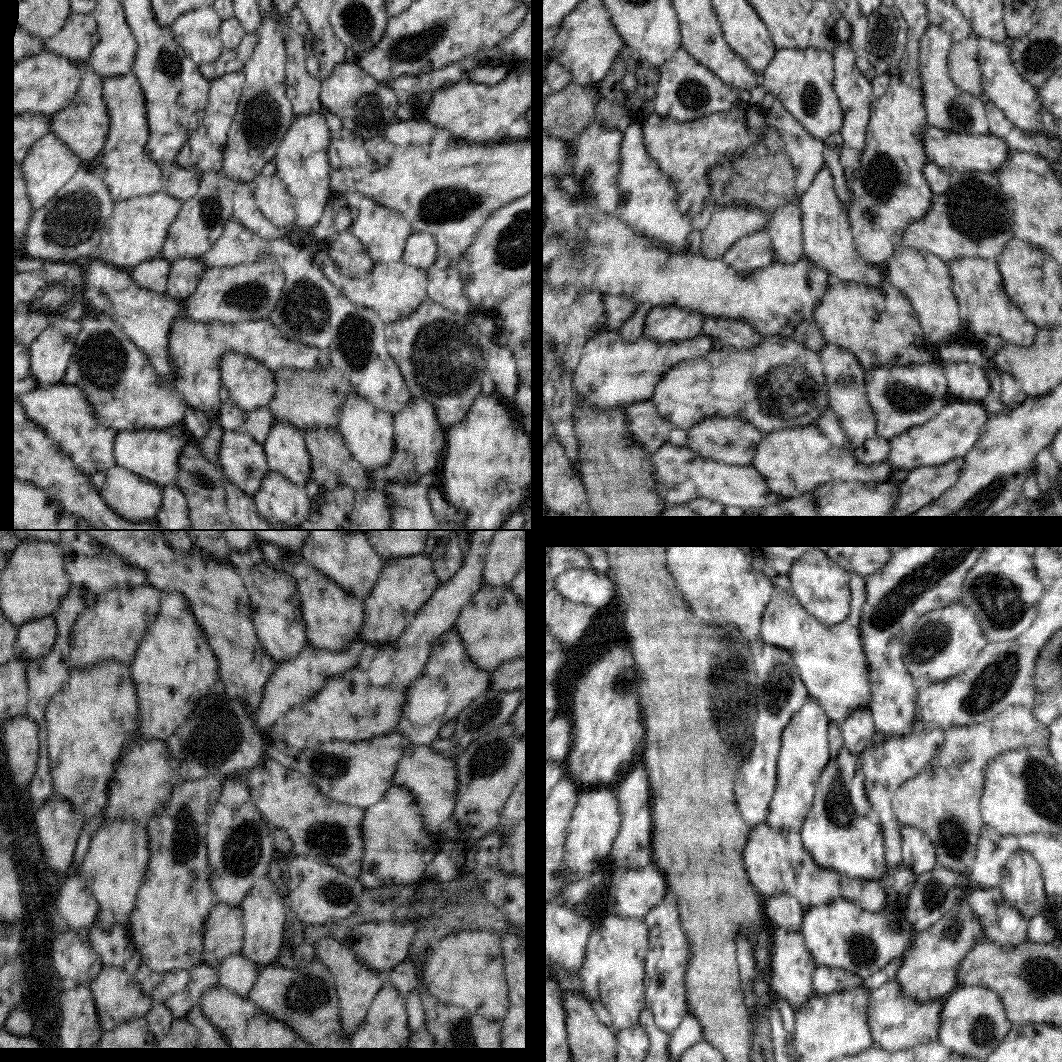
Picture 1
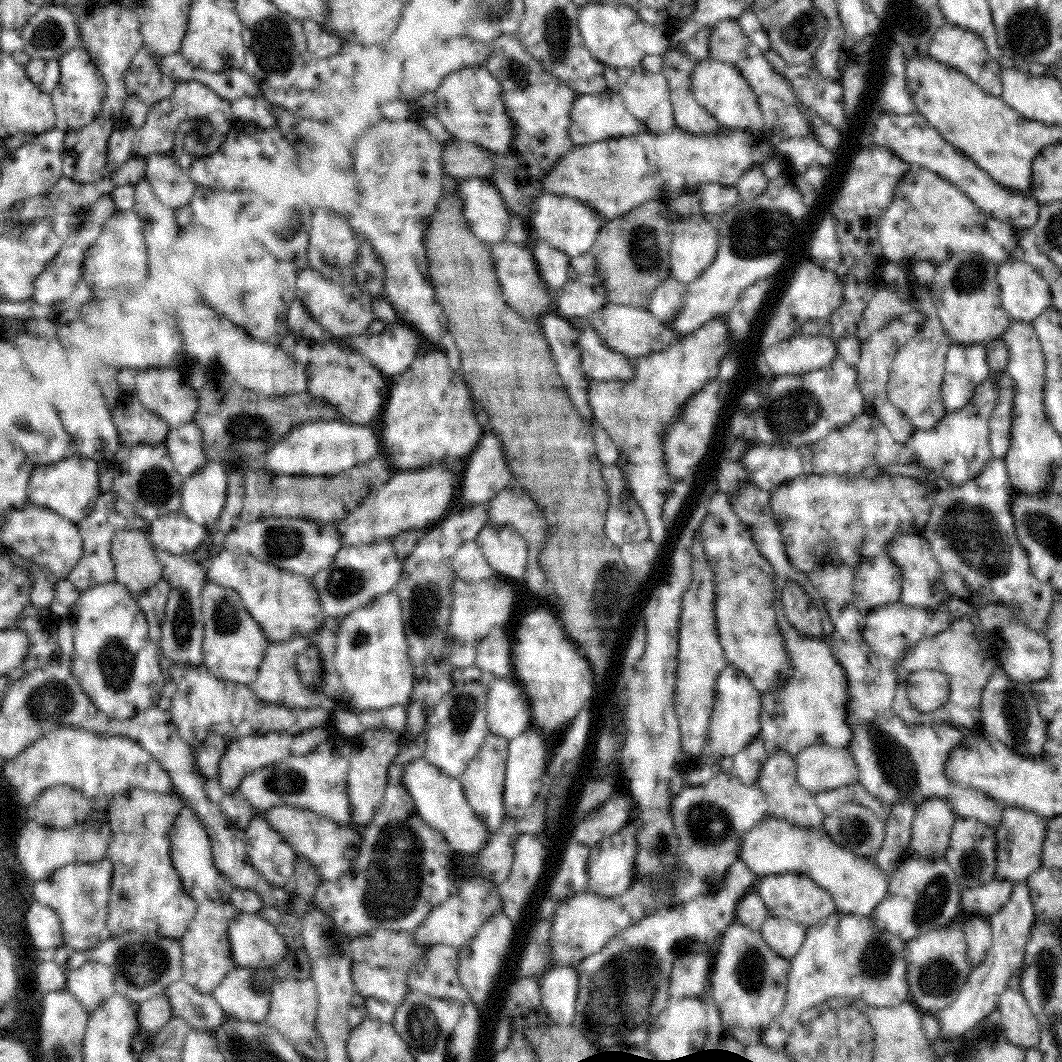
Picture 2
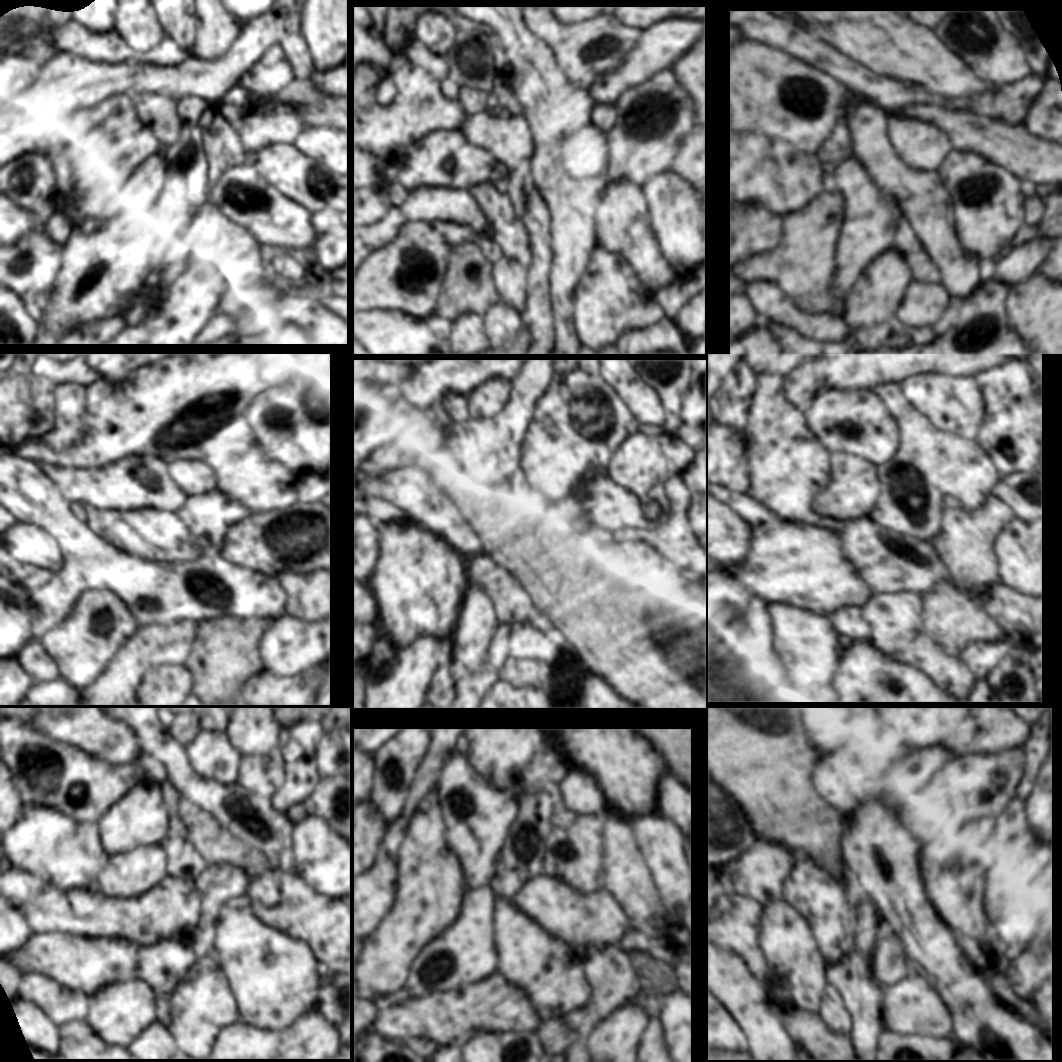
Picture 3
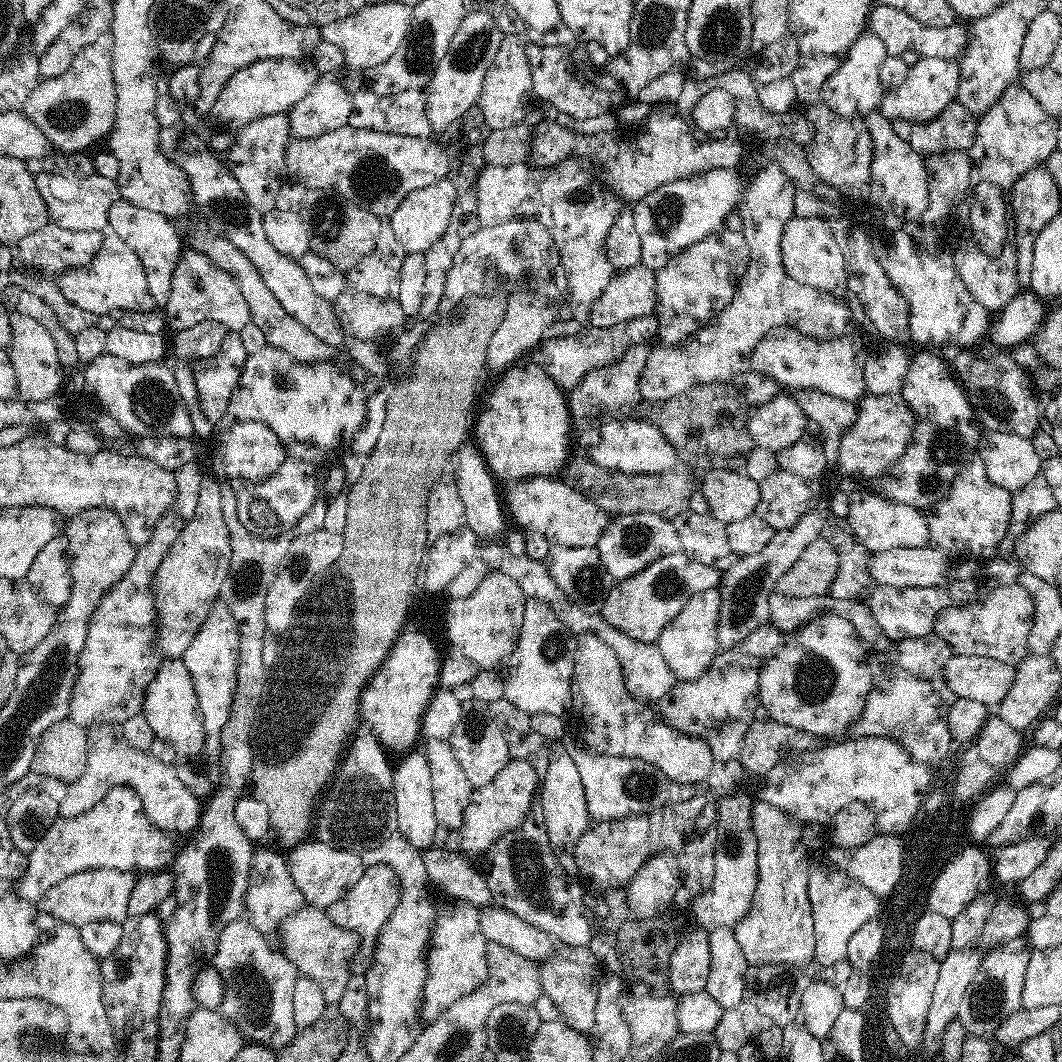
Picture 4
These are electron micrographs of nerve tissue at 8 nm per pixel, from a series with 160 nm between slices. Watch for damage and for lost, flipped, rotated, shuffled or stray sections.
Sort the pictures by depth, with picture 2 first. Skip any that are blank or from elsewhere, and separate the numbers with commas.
2, 4, 3, 1

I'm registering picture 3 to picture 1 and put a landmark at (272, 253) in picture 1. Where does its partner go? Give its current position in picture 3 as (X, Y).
(75, 581)

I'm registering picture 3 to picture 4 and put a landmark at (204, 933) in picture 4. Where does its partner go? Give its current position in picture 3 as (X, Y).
(896, 888)

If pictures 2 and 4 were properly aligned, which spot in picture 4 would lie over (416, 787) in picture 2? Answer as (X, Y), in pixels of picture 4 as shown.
(510, 788)

